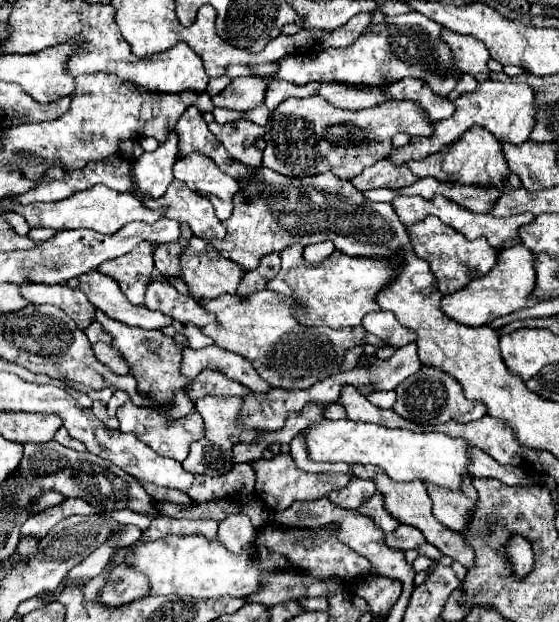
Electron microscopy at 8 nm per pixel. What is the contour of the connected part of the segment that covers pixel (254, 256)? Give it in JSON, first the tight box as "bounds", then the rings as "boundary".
{"bounds":[211,167,407,271],"boundary":[[[261,167],[259,177],[241,181],[241,185],[241,191],[233,199],[249,199],[251,203],[235,203],[231,215],[243,215],[243,223],[229,219],[227,237],[211,243],[223,257],[243,265],[247,271],[257,269],[261,257],[269,253],[283,251],[293,243],[307,247],[313,239],[331,239],[335,249],[351,257],[391,257],[407,241],[405,227],[395,217],[391,203],[367,201],[351,181],[343,181],[333,173],[295,179]]]}

